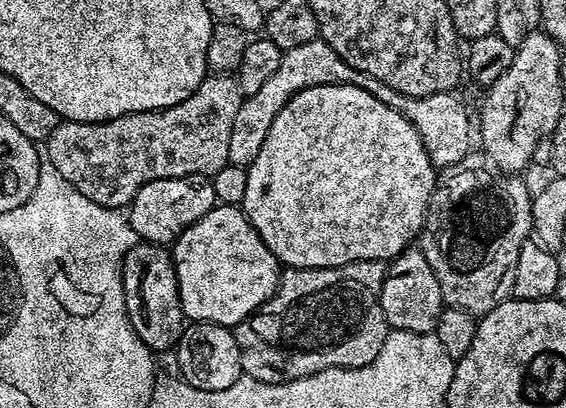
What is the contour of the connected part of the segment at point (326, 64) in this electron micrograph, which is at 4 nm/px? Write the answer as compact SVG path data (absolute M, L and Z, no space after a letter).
M317 38L310 42L302 42L302 46L283 49L278 70L274 70L274 74L266 78L265 84L256 93L244 97L238 106L238 115L234 117L234 127L230 129L229 164L247 168L254 162L254 158L258 158L258 150L262 150L262 142L266 142L266 134L270 134L270 125L274 122L274 118L278 118L278 110L282 110L282 106L291 96L307 88L331 84L353 84L358 86L358 90L366 90L366 94L374 94L378 102L398 110L398 114L402 114L402 118L406 118L414 126L414 130L418 130L426 146L426 154L438 170L462 162L462 158L466 158L468 153L473 151L474 120L473 117L472 120L468 117L468 108L456 97L455 91L439 92L429 96L402 94L386 86L386 82L374 78L374 74L354 70L354 66L350 66L350 62L346 62L342 54L334 50L334 46Z

